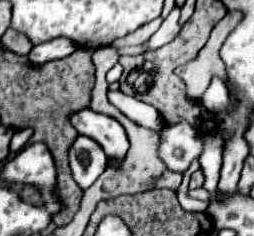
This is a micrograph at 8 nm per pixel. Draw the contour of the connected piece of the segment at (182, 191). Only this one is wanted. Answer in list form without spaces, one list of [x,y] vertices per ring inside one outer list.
[[[195,159],[190,167],[183,172],[183,180],[177,191],[178,201],[181,207],[188,212],[205,212],[209,201],[198,201],[188,197],[190,177],[193,172],[200,169],[199,159]]]

